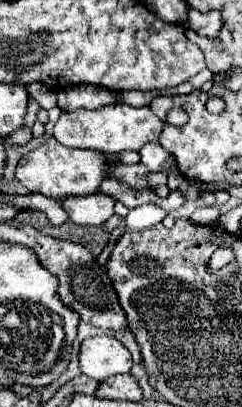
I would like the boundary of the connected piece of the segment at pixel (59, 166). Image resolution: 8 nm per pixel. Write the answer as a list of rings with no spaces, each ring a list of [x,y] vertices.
[[[48,138],[40,148],[24,154],[16,166],[16,178],[30,190],[40,192],[50,198],[64,198],[64,196],[86,196],[94,194],[104,180],[104,176],[110,172],[116,164],[137,164],[140,162],[138,152],[126,150],[122,154],[100,154],[96,150],[80,150],[80,148],[68,148],[56,142],[56,138]]]

